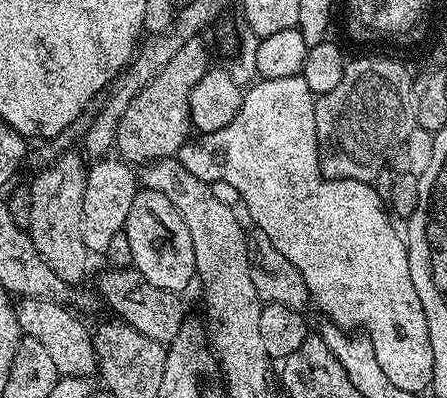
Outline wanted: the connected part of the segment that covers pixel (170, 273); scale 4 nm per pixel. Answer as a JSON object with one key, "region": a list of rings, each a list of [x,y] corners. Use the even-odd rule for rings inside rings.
{"region":[[[137,191],[123,231],[126,238],[130,238],[132,267],[142,274],[142,278],[146,278],[146,282],[154,282],[154,286],[162,290],[183,293],[183,288],[196,276],[194,242],[174,202],[161,192]]]}

